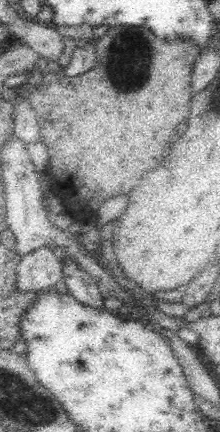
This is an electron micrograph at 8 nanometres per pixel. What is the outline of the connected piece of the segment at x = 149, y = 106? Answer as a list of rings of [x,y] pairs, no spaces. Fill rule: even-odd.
[[[112,26],[108,28],[108,32],[98,40],[98,48],[96,48],[98,60],[96,66],[93,66],[88,72],[76,77],[59,77],[48,85],[32,88],[24,98],[32,105],[38,125],[41,129],[40,142],[45,143],[49,149],[49,163],[47,164],[47,190],[51,190],[56,197],[59,197],[65,210],[72,212],[77,220],[82,220],[83,213],[90,210],[96,210],[105,200],[118,196],[120,194],[130,195],[132,190],[137,186],[140,178],[148,172],[148,169],[157,167],[166,156],[175,136],[175,128],[188,118],[192,97],[195,95],[191,87],[191,74],[194,63],[200,54],[200,47],[192,41],[192,39],[178,39],[174,37],[171,41],[156,37],[150,28],[144,26]]]

